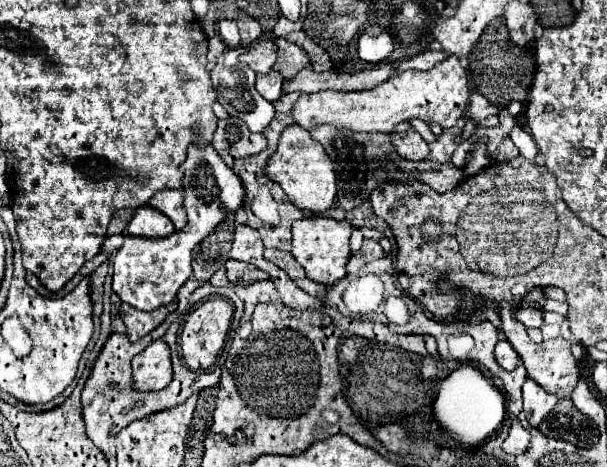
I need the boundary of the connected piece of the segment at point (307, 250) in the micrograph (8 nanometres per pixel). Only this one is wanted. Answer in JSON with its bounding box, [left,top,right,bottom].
[291,217,351,285]

